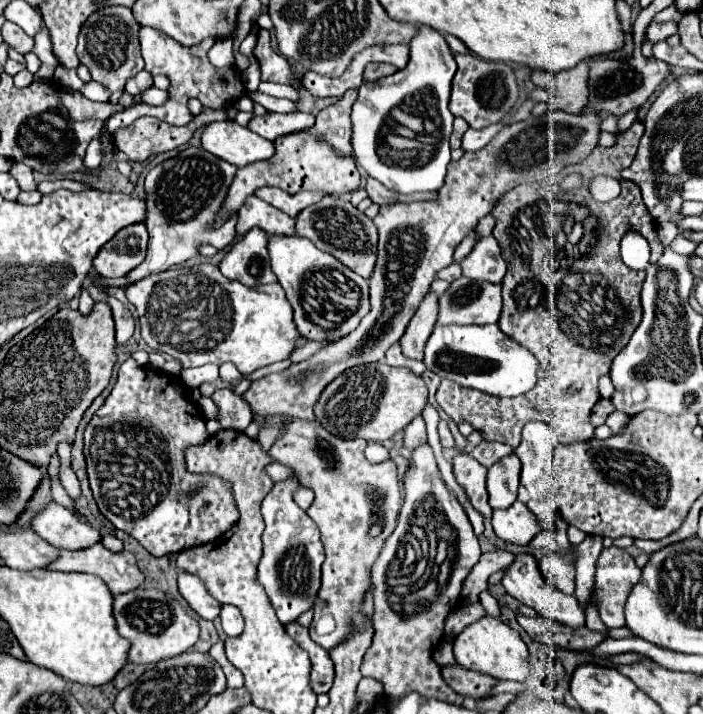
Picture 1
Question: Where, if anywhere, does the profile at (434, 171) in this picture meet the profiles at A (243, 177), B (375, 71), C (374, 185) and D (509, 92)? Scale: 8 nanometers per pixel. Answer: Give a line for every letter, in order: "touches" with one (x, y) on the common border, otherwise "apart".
A: touches (352, 130)
B: touches (381, 77)
C: touches (383, 184)
D: touches (451, 85)

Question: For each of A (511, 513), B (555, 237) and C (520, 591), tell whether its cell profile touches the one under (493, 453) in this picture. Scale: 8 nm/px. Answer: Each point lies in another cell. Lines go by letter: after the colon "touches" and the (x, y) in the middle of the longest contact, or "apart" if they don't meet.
A: apart
B: touches (501, 442)
C: apart

